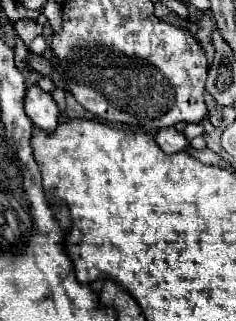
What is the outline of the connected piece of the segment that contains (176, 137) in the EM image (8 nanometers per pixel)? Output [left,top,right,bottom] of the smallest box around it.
[156,128,188,154]

